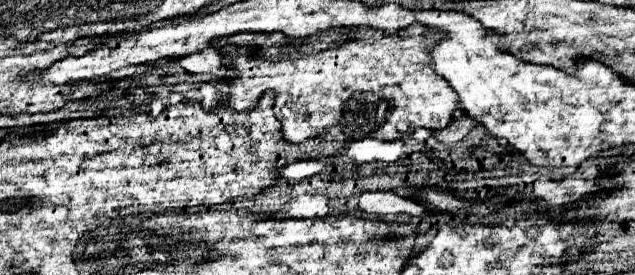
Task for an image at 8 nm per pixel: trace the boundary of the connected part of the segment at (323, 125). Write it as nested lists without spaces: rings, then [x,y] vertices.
[[[414,23],[393,35],[379,32],[370,27],[358,27],[351,38],[339,49],[327,49],[321,53],[313,53],[297,59],[283,61],[267,61],[265,57],[251,57],[251,49],[235,49],[229,45],[223,49],[223,59],[231,63],[235,71],[235,79],[227,79],[231,93],[225,97],[227,105],[235,111],[251,111],[253,105],[267,91],[275,91],[275,115],[283,123],[283,135],[291,143],[301,143],[305,139],[319,137],[327,133],[333,125],[343,123],[343,133],[353,139],[381,139],[381,141],[397,141],[411,135],[417,127],[425,127],[429,131],[445,129],[457,109],[459,99],[457,93],[449,87],[449,83],[439,77],[431,67],[431,47],[437,43],[437,31]]]

